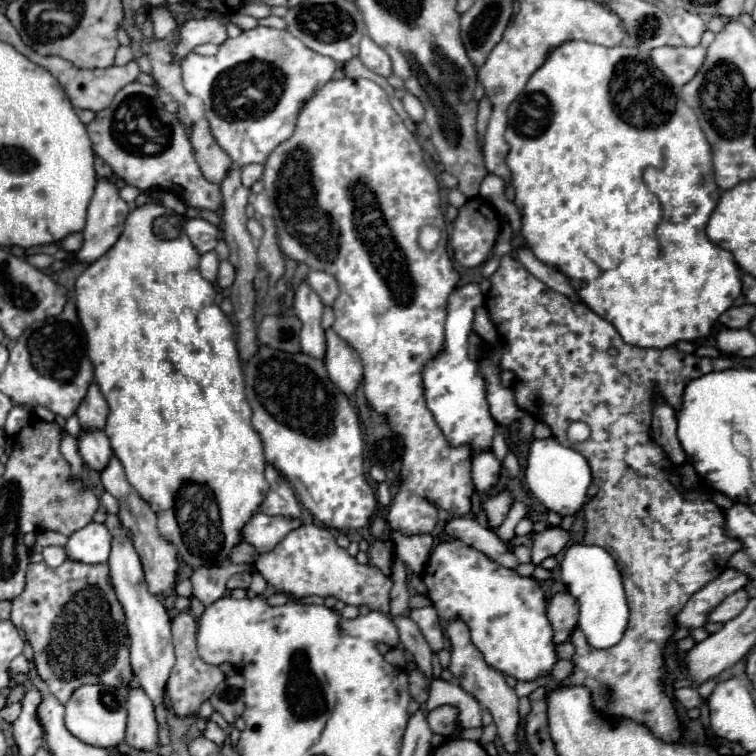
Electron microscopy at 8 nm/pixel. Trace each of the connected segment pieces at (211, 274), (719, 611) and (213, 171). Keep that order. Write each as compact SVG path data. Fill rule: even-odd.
M216 252L204 254L202 260L200 260L200 274L202 274L206 280L216 282L216 276L218 276L218 264L220 264L220 260L218 260L218 254L216 254Z
M734 592L734 594L726 596L720 602L720 606L714 608L714 612L708 616L708 620L710 622L728 622L734 616L738 616L746 604L748 604L748 594L746 592Z
M200 118L190 128L190 140L192 140L194 152L196 152L196 162L200 164L206 180L220 184L220 180L224 178L228 168L232 168L232 160L228 158L228 154L224 154L224 150L212 138L206 118Z

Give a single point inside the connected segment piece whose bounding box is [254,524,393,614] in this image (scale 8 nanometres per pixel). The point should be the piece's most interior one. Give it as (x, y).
(308, 561)

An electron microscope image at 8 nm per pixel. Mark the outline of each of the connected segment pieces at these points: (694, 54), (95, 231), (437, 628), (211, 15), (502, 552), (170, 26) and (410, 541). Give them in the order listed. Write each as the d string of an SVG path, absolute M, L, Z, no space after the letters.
M662 46L650 52L652 64L674 84L674 86L684 86L694 78L698 68L704 62L706 50L702 46L694 48L672 48L672 46Z
M106 178L98 180L96 192L88 206L88 220L84 226L84 244L78 252L72 252L74 262L94 262L108 252L122 234L124 220L130 206L118 196L118 188Z
M432 606L416 608L416 610L410 612L410 618L418 624L418 628L422 630L430 648L434 652L440 652L444 648L444 632L442 632L442 624L440 624L440 618L438 618L436 610Z
M208 12L200 20L186 20L178 30L178 44L174 46L174 52L172 52L174 62L180 62L198 44L206 44L206 42L222 44L226 38L228 36L226 36L222 16L216 12Z
M454 518L446 524L446 534L460 538L464 544L484 552L488 558L494 562L506 566L506 568L516 568L518 560L516 556L508 550L506 542L502 542L496 534L496 530L486 528L478 524L474 518Z
M154 6L154 8L150 8L148 18L154 24L154 36L156 36L156 40L164 40L168 34L176 32L176 28L178 28L178 22L176 22L174 14L166 6Z
M392 532L390 540L394 540L394 550L396 556L412 570L422 570L426 560L428 560L428 552L432 550L432 536L424 534L424 536L404 536L400 532Z

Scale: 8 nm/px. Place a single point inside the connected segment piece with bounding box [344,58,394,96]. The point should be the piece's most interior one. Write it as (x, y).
(354, 68)

